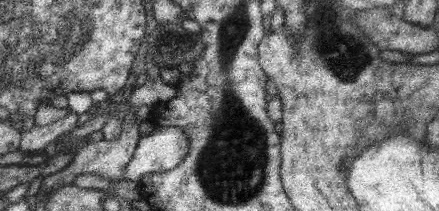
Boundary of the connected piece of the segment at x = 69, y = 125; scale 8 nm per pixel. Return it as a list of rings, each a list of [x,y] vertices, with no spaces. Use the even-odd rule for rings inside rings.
[[[71,112],[48,125],[33,125],[28,131],[21,132],[18,150],[32,151],[40,148],[48,150],[63,133],[68,133],[75,127],[76,114]]]

